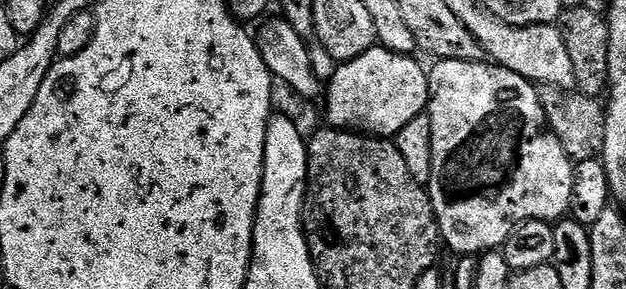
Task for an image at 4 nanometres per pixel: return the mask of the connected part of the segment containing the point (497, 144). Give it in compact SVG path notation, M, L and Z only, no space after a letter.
M448 59L438 60L434 64L435 68L430 68L427 84L429 93L427 94L426 115L433 125L433 177L425 184L427 194L431 197L433 213L437 217L437 225L442 242L451 251L456 251L459 257L475 257L484 251L493 251L502 248L503 242L513 233L515 227L519 227L525 221L536 219L551 223L558 221L570 212L571 198L573 197L573 173L575 172L573 160L567 156L561 141L547 126L545 109L539 100L539 89L536 84L530 83L525 77L513 73L509 69L498 66L490 61L449 61Z

